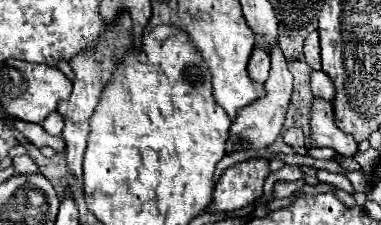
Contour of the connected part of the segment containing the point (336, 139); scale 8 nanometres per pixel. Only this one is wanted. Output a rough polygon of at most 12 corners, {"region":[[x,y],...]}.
{"region":[[312,100],[310,146],[354,156],[358,144],[334,122],[332,102]]}

